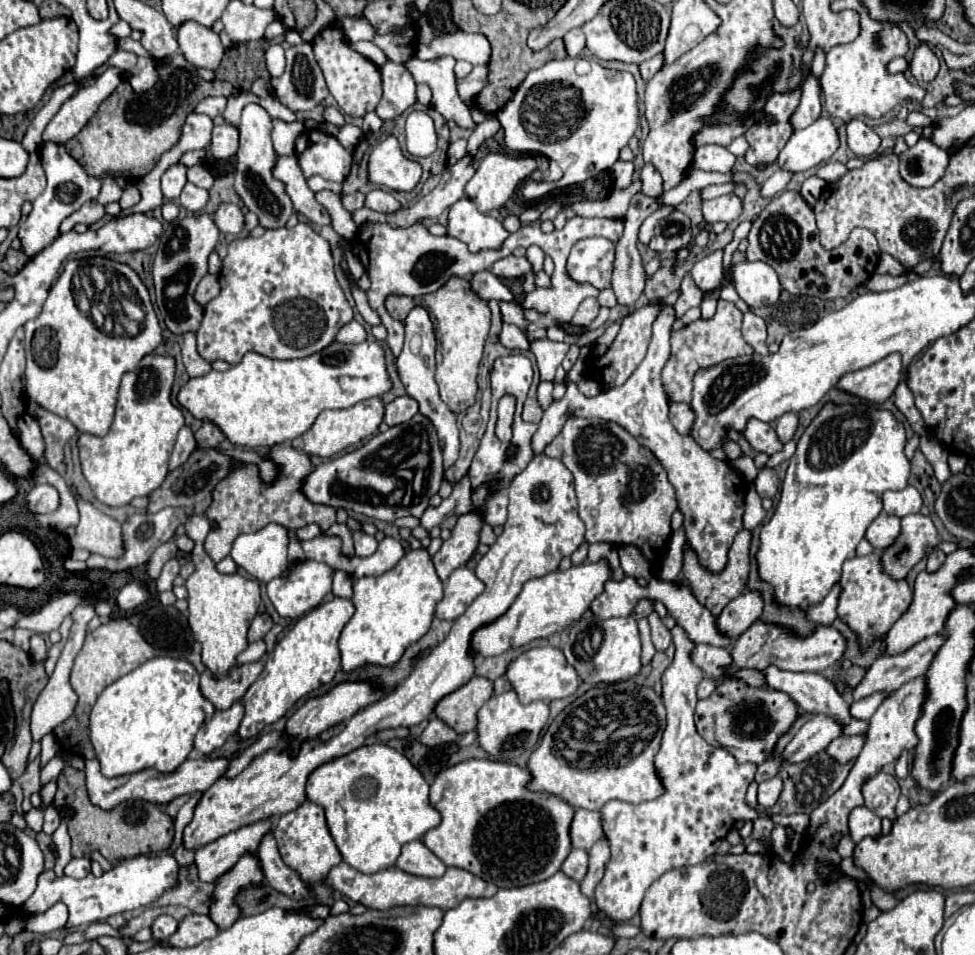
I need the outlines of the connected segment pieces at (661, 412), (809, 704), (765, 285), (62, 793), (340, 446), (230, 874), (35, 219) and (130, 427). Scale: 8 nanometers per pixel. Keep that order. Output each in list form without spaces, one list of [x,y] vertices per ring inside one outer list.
[[[662,306],[662,312],[654,322],[654,330],[652,330],[654,334],[646,356],[622,386],[602,390],[598,396],[588,398],[576,388],[576,384],[570,382],[564,398],[554,400],[546,408],[538,424],[538,430],[532,436],[532,452],[542,454],[546,446],[560,434],[562,426],[570,416],[602,418],[620,424],[638,442],[642,442],[642,446],[650,448],[652,454],[660,460],[660,464],[668,472],[670,484],[676,490],[678,508],[684,514],[686,542],[694,548],[704,568],[712,572],[720,572],[726,566],[726,552],[730,548],[730,542],[734,540],[736,532],[742,530],[742,514],[744,514],[742,504],[746,494],[746,482],[728,462],[716,460],[710,456],[710,452],[702,450],[694,442],[694,438],[678,434],[672,422],[668,420],[668,398],[660,382],[660,372],[670,356],[670,328],[674,320],[676,320],[674,308]]]
[[[770,666],[768,670],[764,670],[764,676],[766,676],[768,686],[772,686],[774,690],[786,692],[806,714],[830,716],[842,728],[842,736],[868,734],[868,722],[866,720],[858,720],[858,718],[854,718],[850,714],[850,702],[848,702],[848,698],[844,698],[836,690],[836,686],[832,682],[828,682],[822,674],[816,674],[816,672],[782,672],[776,666]]]
[[[740,262],[734,266],[732,284],[736,286],[738,296],[750,308],[764,308],[778,302],[782,286],[778,274],[766,262]]]
[[[64,766],[64,770],[58,776],[58,792],[54,798],[54,806],[60,808],[64,804],[68,804],[74,810],[68,822],[68,834],[72,838],[74,858],[88,856],[94,850],[98,850],[110,862],[158,854],[170,846],[172,836],[174,836],[174,820],[152,802],[126,800],[112,810],[102,810],[94,806],[86,794],[84,772],[72,766]]]
[[[380,398],[362,400],[356,406],[346,408],[346,410],[324,410],[324,412],[320,412],[320,416],[312,424],[312,428],[300,436],[302,450],[306,454],[314,454],[314,456],[322,456],[322,458],[334,456],[336,452],[344,450],[346,446],[352,446],[366,436],[372,436],[378,430],[382,418],[384,418],[384,404]]]
[[[246,852],[234,864],[234,868],[216,878],[208,916],[220,930],[230,928],[242,916],[242,910],[236,904],[236,896],[244,888],[262,888],[262,886],[264,886],[264,872],[260,868],[258,856]]]
[[[44,142],[40,148],[40,162],[44,166],[46,178],[48,178],[48,186],[46,190],[34,200],[34,208],[28,214],[26,222],[20,226],[18,238],[22,242],[22,250],[28,258],[36,256],[38,252],[42,252],[46,246],[50,246],[56,238],[58,238],[58,226],[60,222],[70,216],[74,210],[78,210],[84,202],[94,200],[102,188],[102,182],[98,178],[92,178],[84,172],[84,168],[68,154],[64,144],[58,142]]]
[[[158,354],[144,356],[132,372],[122,376],[116,414],[108,434],[82,434],[78,438],[82,472],[96,500],[102,504],[112,508],[126,506],[136,496],[148,496],[164,482],[176,434],[184,426],[182,410],[170,402],[172,382],[174,358]]]

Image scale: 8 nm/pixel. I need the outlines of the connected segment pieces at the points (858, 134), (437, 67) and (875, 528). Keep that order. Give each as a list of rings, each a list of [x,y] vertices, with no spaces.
[[[858,118],[850,120],[846,124],[846,130],[848,130],[848,146],[856,156],[870,158],[878,152],[880,136],[870,126],[866,126],[862,120]]]
[[[446,56],[438,62],[422,62],[418,58],[407,61],[404,66],[412,74],[416,82],[426,82],[432,88],[432,108],[438,110],[446,120],[454,120],[460,128],[474,130],[478,124],[474,122],[470,110],[460,100],[456,92],[456,76],[454,76],[456,60]]]
[[[882,512],[866,530],[866,540],[878,552],[890,548],[898,536],[900,536],[900,520],[894,516],[888,516],[886,512]]]

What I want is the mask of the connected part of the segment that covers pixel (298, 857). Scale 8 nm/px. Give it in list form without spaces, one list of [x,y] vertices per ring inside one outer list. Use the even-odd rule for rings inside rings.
[[[304,802],[296,810],[280,816],[276,828],[274,828],[274,838],[280,848],[280,856],[288,868],[292,868],[306,884],[318,884],[322,882],[328,872],[342,862],[342,856],[334,844],[334,838],[328,832],[326,818],[324,818],[324,808],[314,804],[314,802]]]

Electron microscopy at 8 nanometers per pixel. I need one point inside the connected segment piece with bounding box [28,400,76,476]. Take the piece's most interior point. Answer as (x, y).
(56, 430)

